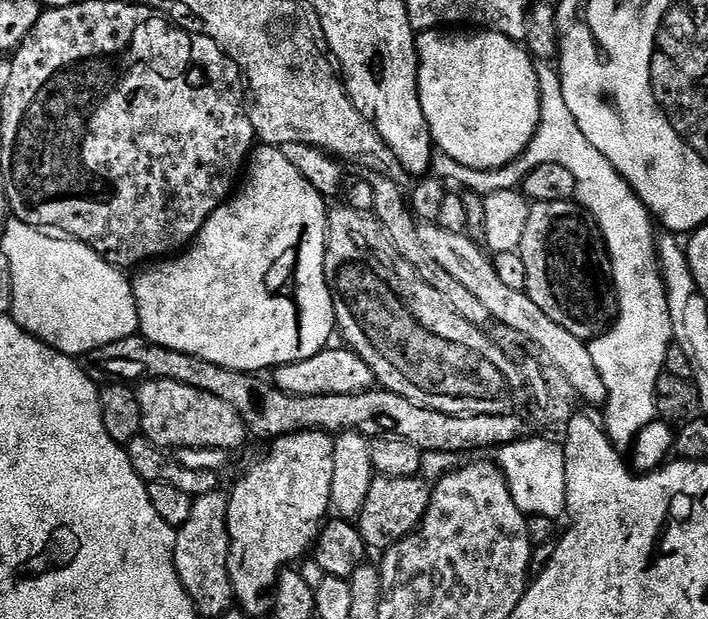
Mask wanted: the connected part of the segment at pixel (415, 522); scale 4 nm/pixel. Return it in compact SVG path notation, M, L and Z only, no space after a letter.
M376 476L370 486L370 494L366 494L366 506L362 506L358 517L358 527L365 545L369 549L380 548L379 550L394 547L398 541L419 528L431 501L432 488L429 481L420 476Z

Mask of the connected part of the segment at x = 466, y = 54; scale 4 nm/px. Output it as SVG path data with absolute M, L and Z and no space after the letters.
M433 30L416 37L416 53L420 59L418 94L422 114L430 126L432 143L454 162L474 170L494 170L514 162L530 146L540 125L540 87L536 77L537 61L523 43L497 32L472 30Z

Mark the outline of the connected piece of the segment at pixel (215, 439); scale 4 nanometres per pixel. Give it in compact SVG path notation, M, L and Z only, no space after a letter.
M145 380L139 385L136 397L142 406L142 435L159 448L217 448L228 452L240 448L249 439L248 429L234 406L226 406L214 394L194 390L169 380Z

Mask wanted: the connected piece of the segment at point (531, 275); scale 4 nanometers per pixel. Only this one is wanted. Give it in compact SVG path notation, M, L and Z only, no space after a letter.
M576 200L532 204L518 249L526 262L528 297L574 338L591 342L608 331L614 320L614 289L608 250L596 219Z

